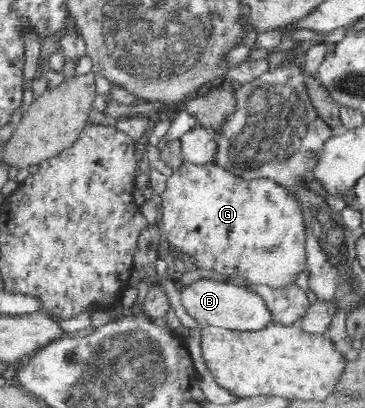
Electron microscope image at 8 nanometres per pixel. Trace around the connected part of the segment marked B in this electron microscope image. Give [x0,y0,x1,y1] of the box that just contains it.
[180,278,272,331]

